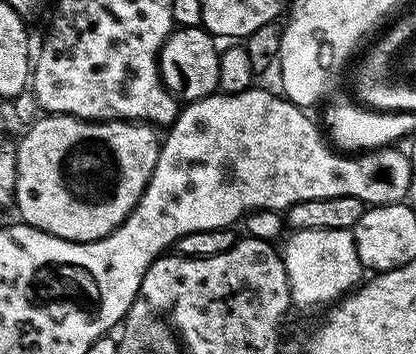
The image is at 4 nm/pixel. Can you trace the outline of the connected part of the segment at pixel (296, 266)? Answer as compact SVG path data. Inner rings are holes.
M299 230L290 231L288 236L283 255L289 279L289 298L296 307L298 304L301 308L324 309L336 304L342 296L348 296L362 283L363 269L352 231Z

